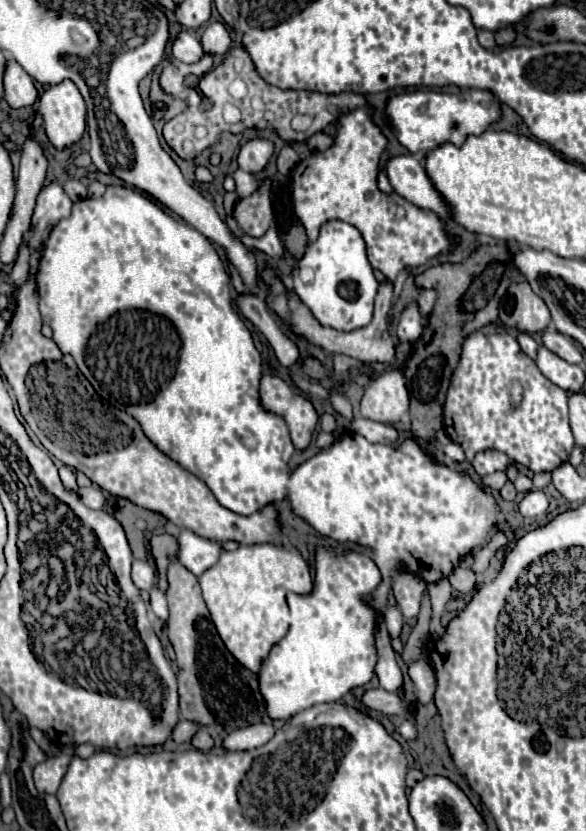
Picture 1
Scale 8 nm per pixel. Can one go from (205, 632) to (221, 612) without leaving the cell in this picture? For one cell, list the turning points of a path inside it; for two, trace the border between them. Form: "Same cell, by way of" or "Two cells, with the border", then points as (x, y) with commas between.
Two cells, with the border (199, 579), (200, 588), (210, 611), (212, 622), (214, 622), (216, 630), (222, 642), (226, 645), (228, 652), (244, 668), (259, 675)

